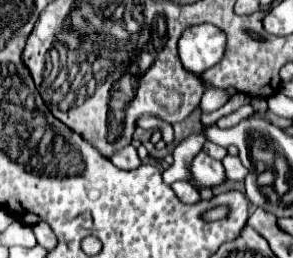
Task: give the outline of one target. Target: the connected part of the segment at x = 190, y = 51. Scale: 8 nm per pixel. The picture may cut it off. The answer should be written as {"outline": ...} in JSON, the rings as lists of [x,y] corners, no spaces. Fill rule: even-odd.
{"outline":[[[203,23],[187,29],[179,39],[179,57],[187,71],[203,73],[217,65],[225,53],[225,33]]]}

